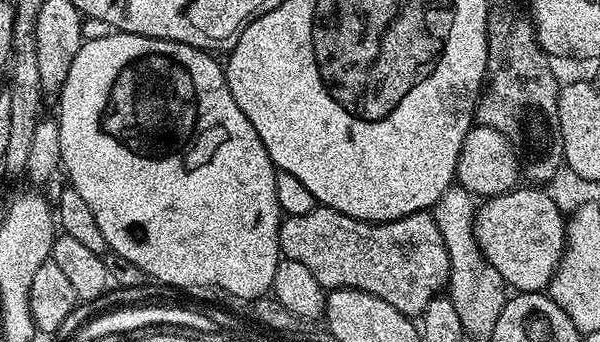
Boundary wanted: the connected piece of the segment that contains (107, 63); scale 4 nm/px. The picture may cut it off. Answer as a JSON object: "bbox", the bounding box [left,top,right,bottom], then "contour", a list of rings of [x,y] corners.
{"bbox":[58,31,282,302],"contour":[[[108,31],[105,37],[96,37],[85,40],[80,46],[78,55],[74,55],[74,63],[70,63],[70,75],[66,75],[66,83],[62,87],[58,104],[60,104],[60,113],[58,112],[58,120],[60,122],[60,138],[62,139],[62,169],[66,174],[68,172],[67,184],[71,188],[78,191],[78,195],[82,195],[82,199],[86,199],[86,204],[90,207],[90,211],[94,211],[94,219],[98,219],[98,227],[102,230],[102,235],[106,235],[106,243],[111,252],[122,255],[122,259],[130,259],[130,263],[134,263],[134,267],[142,267],[142,271],[149,278],[152,277],[161,286],[165,286],[168,281],[180,281],[180,291],[203,291],[206,288],[223,287],[230,290],[230,294],[238,295],[240,300],[245,302],[257,301],[259,297],[265,296],[271,290],[274,283],[274,271],[278,271],[278,263],[282,260],[280,251],[280,222],[282,214],[278,207],[278,195],[274,191],[274,179],[278,172],[273,165],[270,155],[266,151],[266,147],[262,143],[262,139],[258,139],[258,131],[254,131],[254,123],[250,123],[250,119],[246,119],[246,115],[242,111],[242,107],[238,107],[238,103],[234,103],[234,95],[230,95],[230,87],[226,76],[226,69],[223,64],[220,65],[215,61],[211,52],[195,49],[186,43],[178,43],[177,41],[167,41],[166,39],[158,39],[157,37],[143,37],[137,33],[122,33],[119,31]]]}

